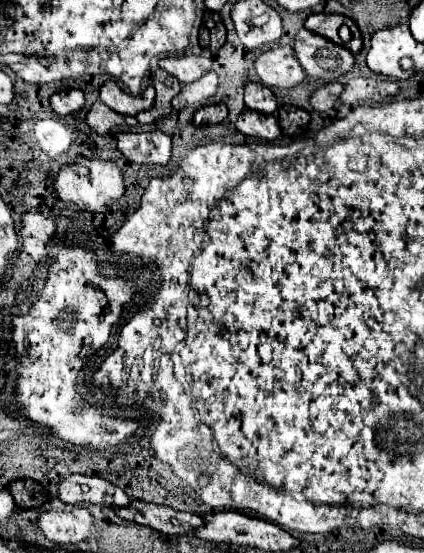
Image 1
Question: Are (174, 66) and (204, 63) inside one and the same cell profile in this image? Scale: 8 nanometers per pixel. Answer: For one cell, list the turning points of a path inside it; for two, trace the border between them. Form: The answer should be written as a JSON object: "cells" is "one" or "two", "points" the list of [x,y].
{"cells":"one","points":[[189,64]]}

